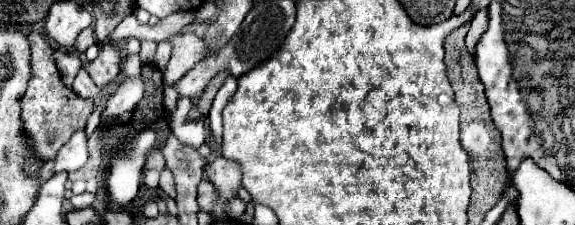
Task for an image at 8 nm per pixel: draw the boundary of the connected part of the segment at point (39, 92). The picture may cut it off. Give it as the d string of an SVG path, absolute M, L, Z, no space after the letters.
M41 32L31 34L31 80L25 96L21 98L21 106L23 106L21 120L25 126L25 134L33 140L33 150L43 162L55 158L59 148L69 142L71 134L85 128L85 122L95 108L93 102L79 98L65 84L61 96L61 78L53 58L53 46Z

